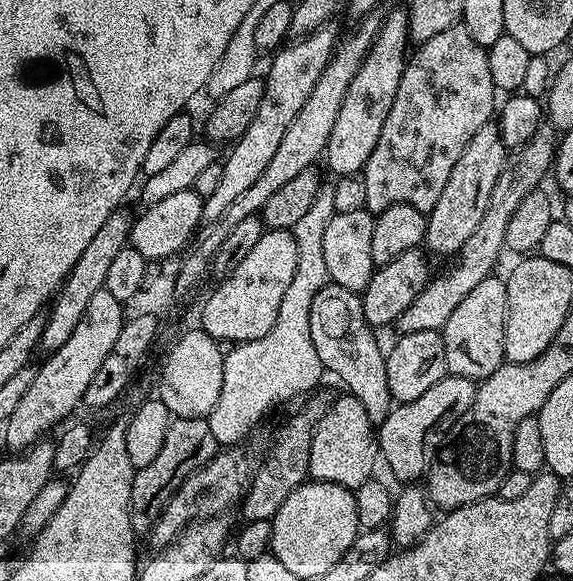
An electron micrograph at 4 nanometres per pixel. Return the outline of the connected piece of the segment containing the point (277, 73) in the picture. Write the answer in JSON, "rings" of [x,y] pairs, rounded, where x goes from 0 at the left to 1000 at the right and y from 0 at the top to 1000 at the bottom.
{"rings":[[[578,41],[562,45],[558,52],[546,53],[539,62],[496,77],[471,102],[473,115],[459,134],[462,165],[455,165],[449,200],[442,200],[442,213],[435,213],[435,220],[428,220],[424,232],[398,256],[403,260],[398,262],[396,274],[387,274],[386,312],[372,337],[354,343],[356,384],[366,386],[393,372],[407,344],[414,344],[414,337],[428,332],[454,306],[455,296],[462,296],[462,287],[476,277],[476,267],[483,263],[504,213],[511,213],[518,193],[525,193],[532,172],[539,172],[539,158],[546,158],[546,150],[553,146],[567,110],[574,110],[579,93],[585,91],[588,64],[585,65],[581,46],[583,43]]]}

